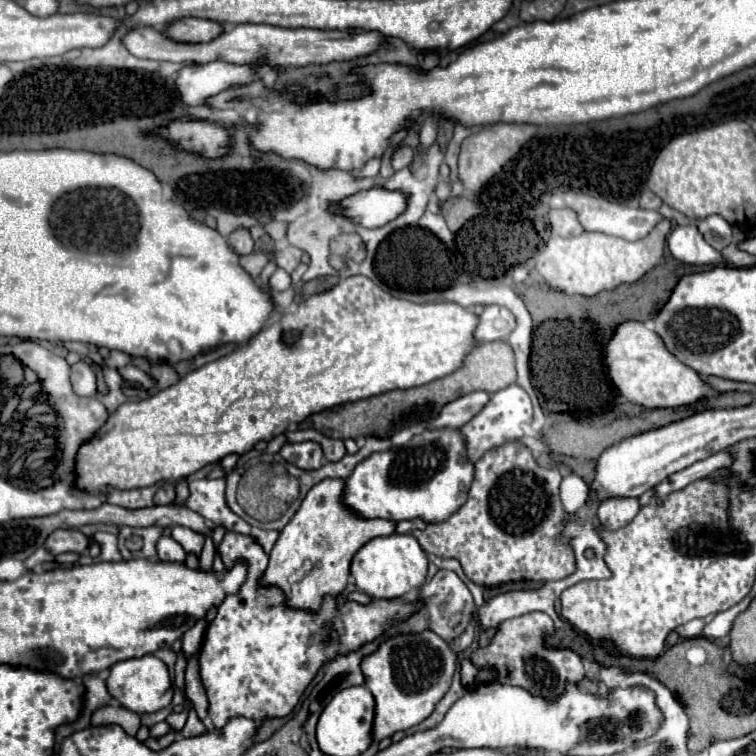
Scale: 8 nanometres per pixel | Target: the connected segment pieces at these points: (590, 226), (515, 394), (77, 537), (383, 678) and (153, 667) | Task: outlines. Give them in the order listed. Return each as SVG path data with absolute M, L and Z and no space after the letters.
M565 192L559 200L559 206L573 208L579 214L579 222L583 224L585 230L611 234L611 236L619 236L619 238L625 238L625 240L643 240L663 220L663 216L657 210L627 208L627 206L621 206L621 204L613 204L605 198L593 198L593 196L585 196L585 194L577 194L577 192Z
M511 384L509 388L495 392L489 398L489 404L485 404L485 408L473 420L469 420L469 424L465 424L465 428L459 428L463 442L465 442L467 460L471 464L475 464L477 460L481 460L481 456L489 448L497 448L497 444L505 444L505 440L521 438L525 434L525 426L531 424L531 418L533 418L533 406L531 406L527 392L521 386Z
M71 528L71 530L55 530L47 538L45 548L51 554L63 554L63 552L77 552L77 554L81 554L85 548L89 548L89 544L91 544L91 540L83 532Z
M425 630L417 636L395 636L379 646L379 650L361 662L365 676L365 688L375 698L373 716L373 740L393 736L399 730L407 730L423 722L449 690L455 672L455 652L435 632Z
M141 656L117 662L111 666L109 676L105 680L109 694L127 710L143 714L143 712L157 712L171 702L171 680L167 674L167 666L155 656Z

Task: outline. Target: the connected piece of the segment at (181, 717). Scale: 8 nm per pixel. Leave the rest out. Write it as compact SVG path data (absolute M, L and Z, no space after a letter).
M189 701L184 703L184 710L181 713L172 712L166 719L167 723L171 726L171 729L175 732L180 731L187 720L188 711L190 709L191 703Z

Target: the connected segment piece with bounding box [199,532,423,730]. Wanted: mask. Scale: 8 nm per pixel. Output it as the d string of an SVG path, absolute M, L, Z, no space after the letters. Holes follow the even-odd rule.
M225 532L225 536L223 536L223 542L221 542L221 544L219 544L219 556L221 556L221 560L223 560L223 564L225 564L225 568L227 568L227 570L229 570L229 568L233 568L233 566L235 566L235 564L239 564L239 562L245 562L245 564L247 564L247 580L245 580L245 584L243 584L243 586L241 586L241 590L239 590L239 592L237 592L237 594L231 594L231 596L227 596L227 598L225 598L225 600L223 600L223 602L221 602L221 604L219 604L219 608L217 608L217 614L215 614L215 618L213 618L213 620L211 620L211 624L209 624L209 626L207 626L207 630L205 630L205 638L203 638L203 644L201 644L201 650L199 650L199 672L201 672L201 682L203 682L203 686L205 686L205 692L207 692L207 698L209 698L209 718L211 718L211 722L213 722L213 728L215 728L215 730L221 730L221 728L223 728L223 726L225 726L225 724L227 724L227 722L229 722L229 720L231 720L231 718L237 718L237 716L245 716L245 718L251 718L251 720L255 720L255 722L257 722L257 724L261 724L261 722L263 722L263 720L267 720L267 718L285 718L285 716L287 716L287 714L291 714L291 712L293 712L293 708L295 708L295 706L297 706L297 702L299 702L299 698L301 698L301 694L303 694L303 692L305 692L305 688L307 688L307 686L309 686L309 682L311 682L311 680L313 680L313 678L315 678L315 676L317 676L317 672L319 672L319 670L321 670L321 666L323 666L323 664L327 664L327 662L329 662L329 660L335 660L335 658L337 658L337 656L347 656L347 654L349 654L349 652L355 652L355 650L359 650L359 648L361 648L361 646L365 646L365 644L369 644L369 642L373 642L373 640L375 640L375 638L379 638L379 636L381 636L381 634L385 634L385 632L387 632L387 630L389 630L389 628L391 628L391 626L393 626L393 624L395 624L395 622L399 622L399 620L407 620L407 618L409 618L409 616L413 616L413 612L417 612L417 608L421 608L421 606L423 606L423 604L421 604L421 602L417 602L417 600L409 600L409 598L403 598L403 602L397 602L397 600L371 600L371 602L369 602L369 604L359 604L359 602L349 602L349 600L347 600L347 602L343 602L343 606L341 606L341 602L339 602L339 600L337 600L337 598L333 598L333 596L325 596L325 600L323 600L323 602L321 602L321 608L319 608L319 610L301 610L301 608L289 608L289 606L287 606L287 600L285 600L285 594L283 594L283 592L281 592L281 588L277 588L277 586L263 586L263 584L261 584L261 582L259 582L259 578L261 578L261 576L263 576L263 572L265 572L265 568L267 568L267 564L269 564L269 556L267 556L267 554L265 554L265 550L263 550L263 548L261 548L261 544L257 544L257 540L253 540L253 538L251 538L251 536L241 536L241 534L237 534L237 532ZM335 618L339 618L339 620L341 620L341 622L343 622L343 628L345 628L345 632L343 632L343 634L341 634L341 636L337 636L337 638L335 638L335 640L333 640L333 642L331 642L331 644L327 644L327 642L329 642L329 638L333 638L333 636L331 636L331 632L333 632L333 620L335 620ZM311 660L315 660L315 662L319 662L319 670L311 670L311 668L309 668L309 662L311 662Z

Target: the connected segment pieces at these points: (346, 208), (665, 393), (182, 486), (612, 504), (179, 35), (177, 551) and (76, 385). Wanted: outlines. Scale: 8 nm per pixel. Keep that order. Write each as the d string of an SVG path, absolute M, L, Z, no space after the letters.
M375 186L355 192L341 202L329 202L327 210L331 214L341 214L353 224L361 224L363 228L381 228L401 216L407 204L409 196L405 192Z
M623 322L613 330L613 336L605 344L605 370L607 378L615 386L615 396L637 402L645 408L677 408L687 406L711 390L703 384L701 376L679 362L667 352L661 338L653 332L651 322Z
M179 480L179 482L175 484L175 500L173 500L173 504L181 506L181 504L185 504L185 500L187 500L187 498L189 498L187 482L185 482L185 480Z
M611 498L601 502L601 506L597 508L597 518L601 526L609 530L617 530L629 524L637 516L637 512L639 512L637 498Z
M185 18L185 20L177 20L177 24L169 24L169 28L165 28L165 36L169 36L169 40L201 44L201 42L209 42L217 38L221 30L223 26L219 22L201 20L201 18Z
M162 535L156 547L157 558L161 562L183 562L185 560L185 550L171 536Z
M77 362L71 366L71 384L77 396L95 396L97 392L95 372L85 362Z

